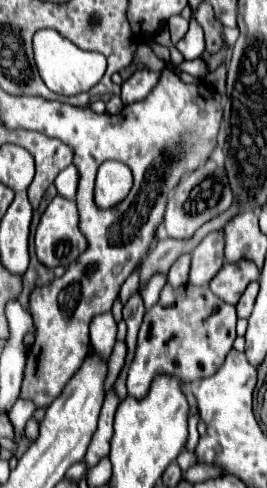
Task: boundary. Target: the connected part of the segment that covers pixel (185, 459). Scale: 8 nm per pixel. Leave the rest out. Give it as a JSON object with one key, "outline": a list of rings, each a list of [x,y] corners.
{"outline":[[[182,450],[182,452],[178,454],[176,462],[178,462],[178,466],[182,468],[182,472],[186,472],[190,466],[194,466],[194,464],[196,464],[196,454],[194,454],[194,452],[190,452],[190,450]]]}

